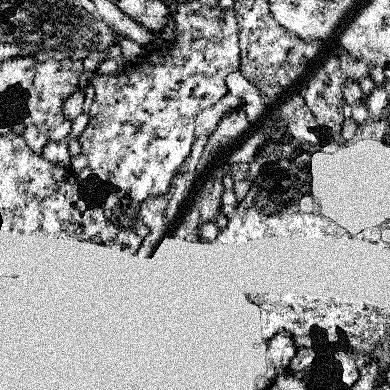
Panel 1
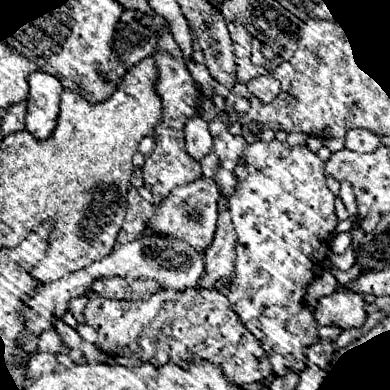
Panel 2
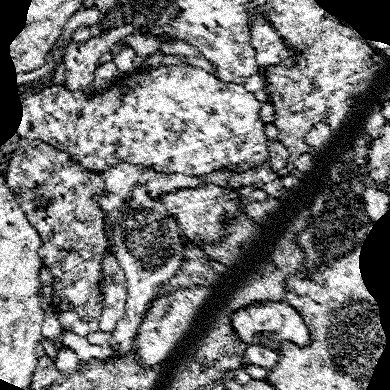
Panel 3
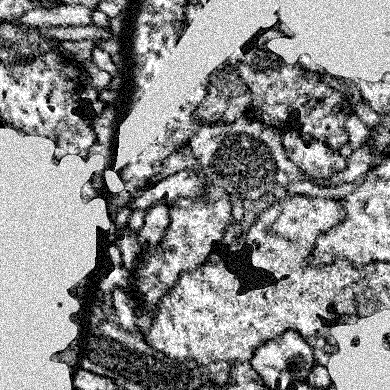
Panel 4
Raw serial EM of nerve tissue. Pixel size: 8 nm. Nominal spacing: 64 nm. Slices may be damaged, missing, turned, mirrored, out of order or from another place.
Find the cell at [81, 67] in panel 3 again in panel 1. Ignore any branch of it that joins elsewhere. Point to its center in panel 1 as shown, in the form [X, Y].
[146, 8]

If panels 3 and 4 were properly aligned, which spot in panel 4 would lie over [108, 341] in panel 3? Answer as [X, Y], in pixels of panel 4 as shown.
[357, 174]

